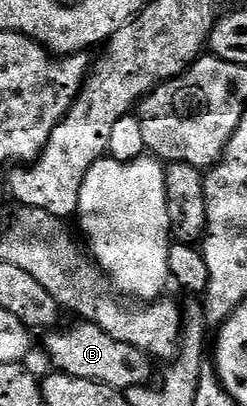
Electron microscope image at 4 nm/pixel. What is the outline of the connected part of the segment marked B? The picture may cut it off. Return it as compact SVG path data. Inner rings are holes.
M90 321L73 323L70 329L64 327L50 332L45 341L45 349L53 360L52 368L79 379L91 379L112 389L126 390L140 385L149 385L153 377L153 365L149 354L131 347L131 343L119 343L107 335L99 326Z

